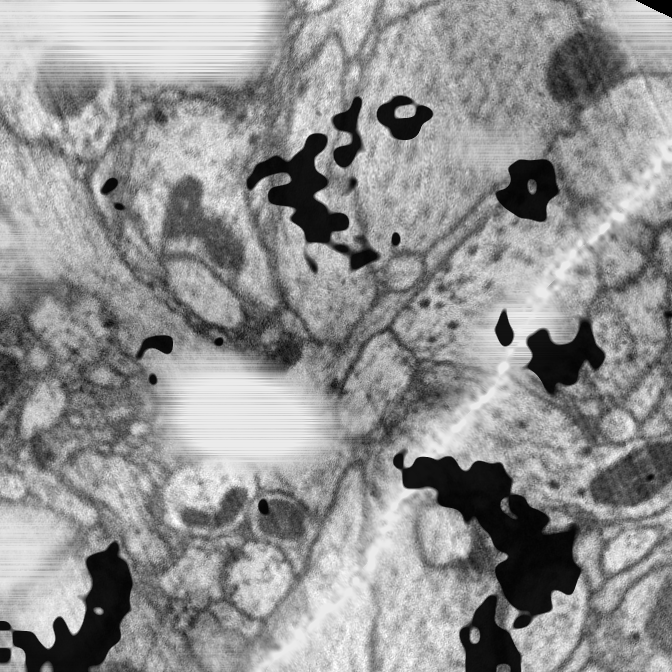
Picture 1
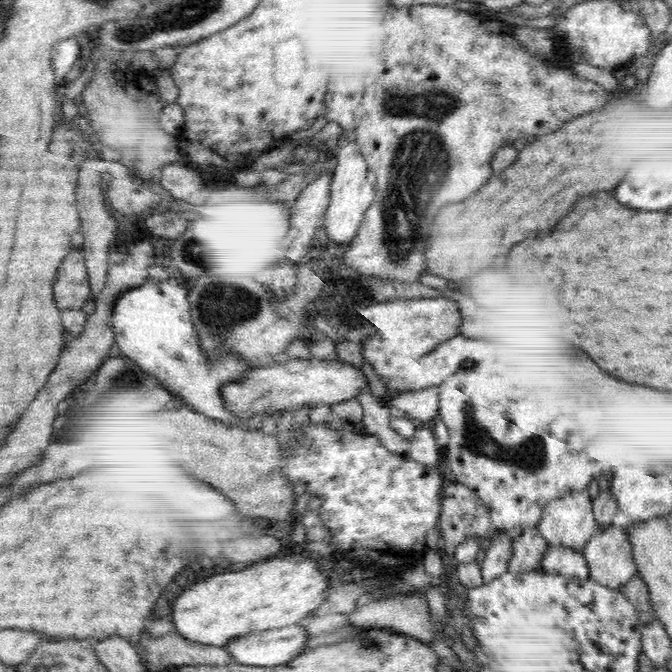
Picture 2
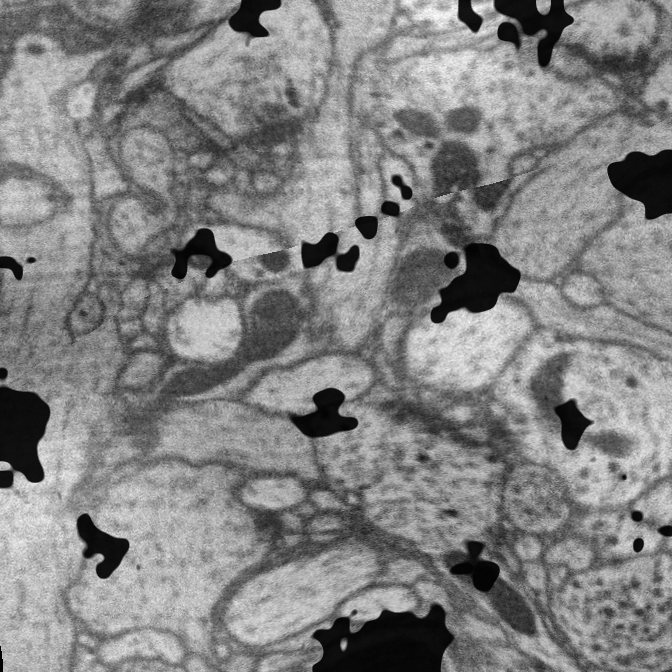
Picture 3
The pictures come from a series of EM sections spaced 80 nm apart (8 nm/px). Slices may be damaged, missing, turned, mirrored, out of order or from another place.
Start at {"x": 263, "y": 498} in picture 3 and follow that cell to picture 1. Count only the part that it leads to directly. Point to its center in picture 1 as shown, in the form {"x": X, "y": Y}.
{"x": 445, "y": 532}

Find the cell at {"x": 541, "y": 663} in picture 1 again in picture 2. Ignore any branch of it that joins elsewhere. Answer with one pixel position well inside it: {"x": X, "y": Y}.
{"x": 276, "y": 593}

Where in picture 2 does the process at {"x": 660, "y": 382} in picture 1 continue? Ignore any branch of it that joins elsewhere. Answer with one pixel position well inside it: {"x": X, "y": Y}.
{"x": 527, "y": 552}

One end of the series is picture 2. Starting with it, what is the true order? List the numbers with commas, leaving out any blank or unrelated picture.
2, 3, 1

